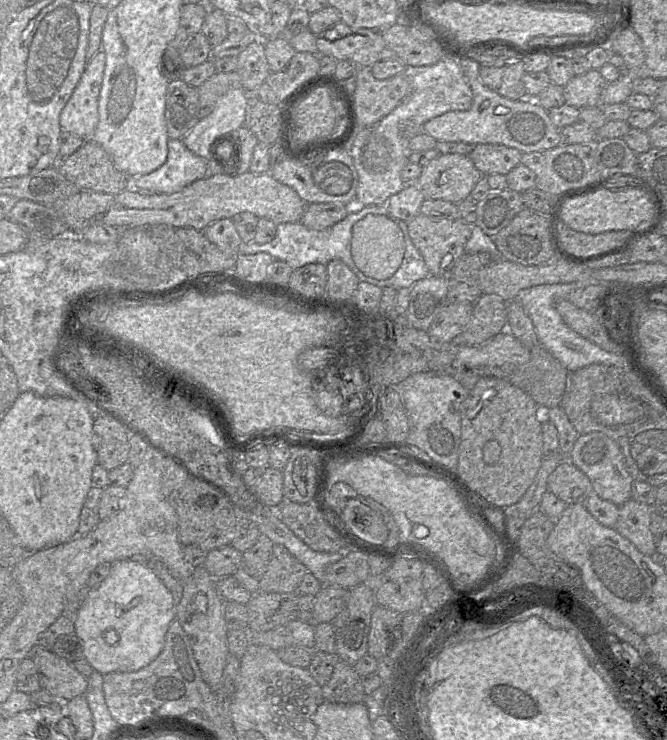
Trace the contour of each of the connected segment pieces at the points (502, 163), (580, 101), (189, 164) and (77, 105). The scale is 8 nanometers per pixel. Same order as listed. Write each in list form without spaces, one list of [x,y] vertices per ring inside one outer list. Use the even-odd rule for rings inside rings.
[[[478,144],[472,147],[469,157],[483,176],[507,175],[520,164],[522,154],[504,145]]]
[[[599,70],[575,75],[563,86],[564,102],[578,109],[600,106],[600,96],[606,85]]]
[[[169,139],[166,162],[149,174],[131,178],[131,187],[144,193],[173,194],[208,175],[208,160],[190,151],[182,139]]]
[[[100,49],[88,62],[71,97],[60,113],[60,126],[83,139],[92,138],[99,122],[99,95],[106,64]]]

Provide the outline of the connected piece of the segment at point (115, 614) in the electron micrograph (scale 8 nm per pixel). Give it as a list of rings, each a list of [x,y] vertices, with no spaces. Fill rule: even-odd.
[[[130,559],[119,560],[111,564],[108,576],[97,588],[91,588],[85,591],[85,599],[80,605],[77,612],[77,617],[74,621],[74,633],[81,640],[84,656],[93,670],[102,675],[112,672],[134,672],[146,667],[157,658],[165,645],[165,638],[168,628],[175,618],[176,610],[173,595],[170,590],[161,582],[161,580],[153,573],[153,571],[147,566]]]

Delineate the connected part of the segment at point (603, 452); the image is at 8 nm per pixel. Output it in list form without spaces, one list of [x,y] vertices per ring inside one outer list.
[[[601,432],[578,435],[567,458],[590,480],[593,492],[601,499],[617,506],[623,505],[632,497],[633,478],[625,466],[625,458],[620,446]]]

